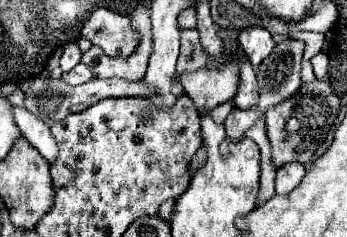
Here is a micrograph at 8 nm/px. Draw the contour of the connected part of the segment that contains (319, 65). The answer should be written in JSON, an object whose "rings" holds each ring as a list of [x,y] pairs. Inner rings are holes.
{"rings":[[[323,52],[315,54],[315,56],[311,58],[311,66],[313,66],[315,76],[317,76],[319,80],[323,80],[325,74],[327,74],[327,66],[329,66],[329,58],[327,58],[327,54],[323,54]]]}

